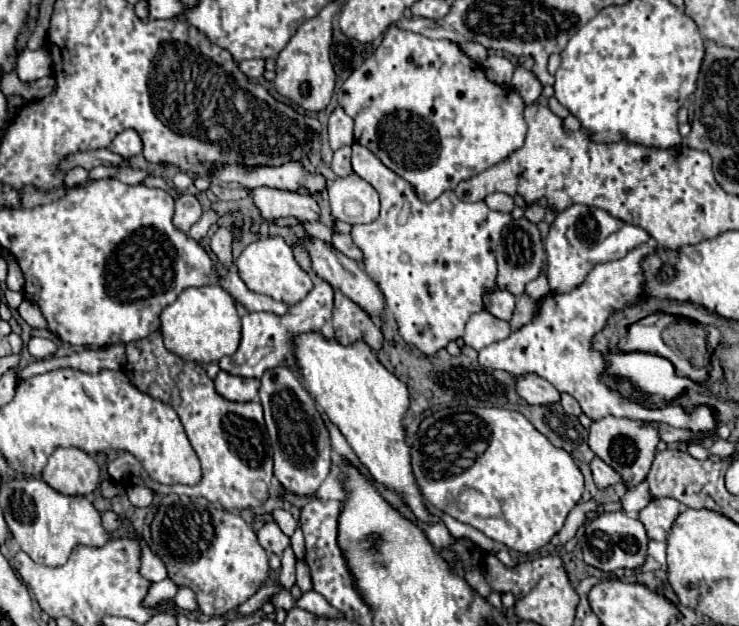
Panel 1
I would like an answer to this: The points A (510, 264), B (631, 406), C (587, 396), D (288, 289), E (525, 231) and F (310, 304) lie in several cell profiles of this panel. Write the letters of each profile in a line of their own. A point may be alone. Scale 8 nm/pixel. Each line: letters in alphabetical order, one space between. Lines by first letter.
A E
B C
D
F

